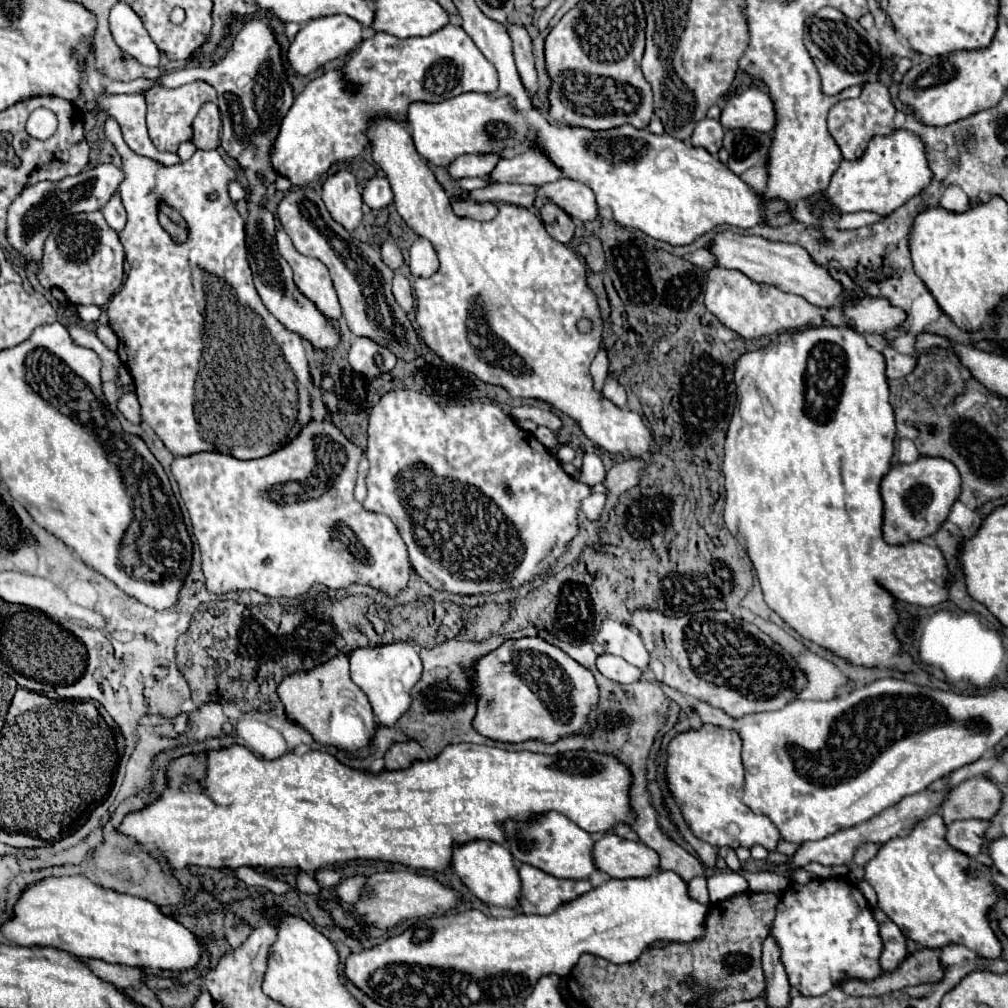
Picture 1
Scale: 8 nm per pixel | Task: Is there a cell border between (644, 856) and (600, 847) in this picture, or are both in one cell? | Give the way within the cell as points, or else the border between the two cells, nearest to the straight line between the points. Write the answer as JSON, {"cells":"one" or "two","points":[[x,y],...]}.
{"cells":"one","points":[[628,850],[605,843]]}

